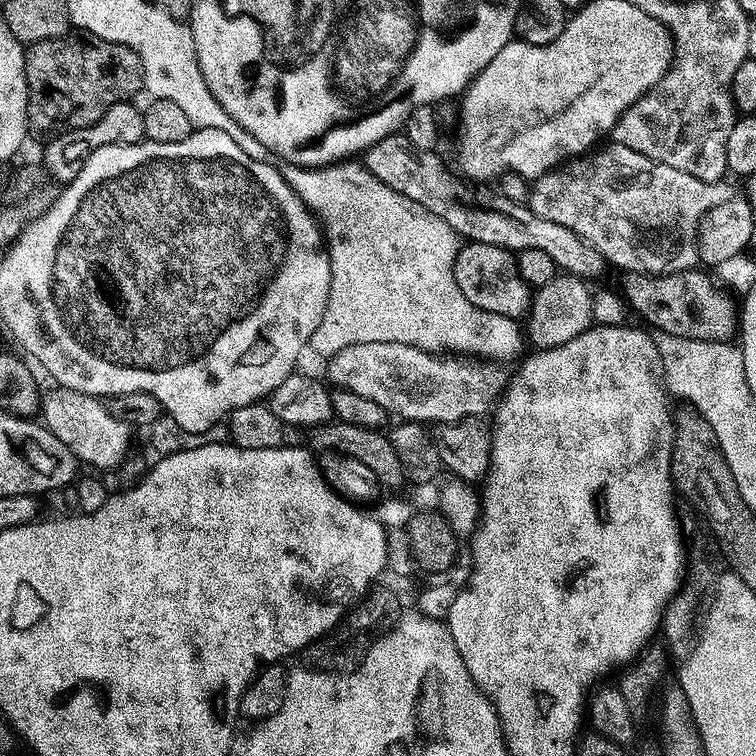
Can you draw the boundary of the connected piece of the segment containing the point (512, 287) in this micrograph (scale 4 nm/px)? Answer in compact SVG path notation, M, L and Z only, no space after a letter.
M465 243L456 255L454 278L462 294L466 294L466 298L470 298L474 306L487 312L502 314L511 320L519 321L527 317L532 306L533 289L529 288L520 276L515 255L502 246Z

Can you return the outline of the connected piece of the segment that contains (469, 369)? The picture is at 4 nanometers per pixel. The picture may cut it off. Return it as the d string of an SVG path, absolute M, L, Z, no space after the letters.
M362 342L358 346L346 346L346 350L338 350L338 354L334 354L327 361L328 364L328 376L327 379L331 381L337 389L345 388L350 390L354 394L362 394L362 398L370 398L373 402L378 402L378 406L382 406L393 417L399 418L404 422L427 422L432 426L439 426L442 424L457 424L460 420L470 420L473 418L484 418L496 408L501 396L504 395L504 389L508 387L508 381L510 379L510 372L503 363L493 362L490 360L481 360L479 358L461 358L456 354L444 354L440 355L435 352L427 352L421 348L415 348L414 346L406 346L402 342Z

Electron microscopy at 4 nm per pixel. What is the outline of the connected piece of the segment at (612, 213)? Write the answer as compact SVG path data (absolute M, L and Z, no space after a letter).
M608 142L605 148L597 147L583 156L561 164L559 168L552 169L545 176L539 176L531 185L527 205L534 210L534 214L538 214L538 218L550 218L550 222L558 222L558 226L566 226L566 230L574 230L574 234L578 234L578 238L582 238L587 244L594 246L594 250L601 252L611 267L613 264L616 268L624 268L625 273L642 272L649 276L669 276L675 272L686 272L697 267L700 260L698 243L700 224L704 221L704 215L710 210L714 210L719 204L724 204L732 199L733 189L728 189L726 185L727 183L724 182L715 184L702 182L702 178L694 178L694 174L686 174L686 170L674 170L674 166L666 166L662 162L646 158L646 154L638 154L638 150L630 150L630 146Z

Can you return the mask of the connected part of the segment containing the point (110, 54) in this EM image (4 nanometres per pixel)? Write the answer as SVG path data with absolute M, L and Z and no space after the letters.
M72 39L43 40L37 44L27 45L24 53L26 86L28 87L28 130L41 142L53 140L55 136L60 136L70 130L96 124L98 118L102 118L102 114L110 110L110 106L131 101L132 95L144 88L144 67L133 48L117 44L109 39Z

